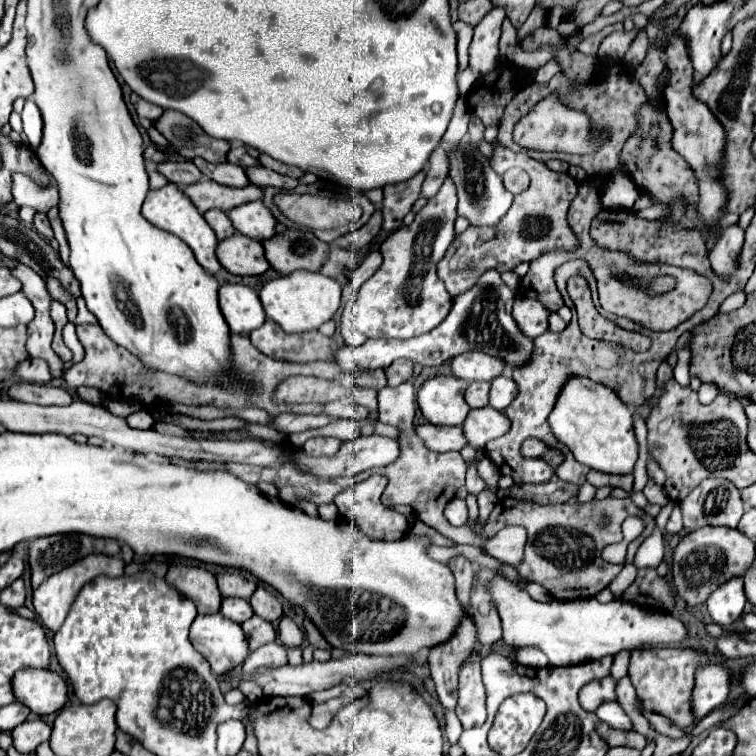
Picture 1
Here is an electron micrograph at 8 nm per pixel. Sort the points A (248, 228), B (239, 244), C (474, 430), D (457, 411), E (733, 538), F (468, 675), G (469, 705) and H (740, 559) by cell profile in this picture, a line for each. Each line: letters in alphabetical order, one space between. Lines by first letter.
A
B
C
D
E H
F G

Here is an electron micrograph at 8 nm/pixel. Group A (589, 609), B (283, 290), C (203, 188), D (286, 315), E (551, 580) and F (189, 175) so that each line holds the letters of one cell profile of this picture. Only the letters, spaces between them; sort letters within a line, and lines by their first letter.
A
B D
C
E
F

